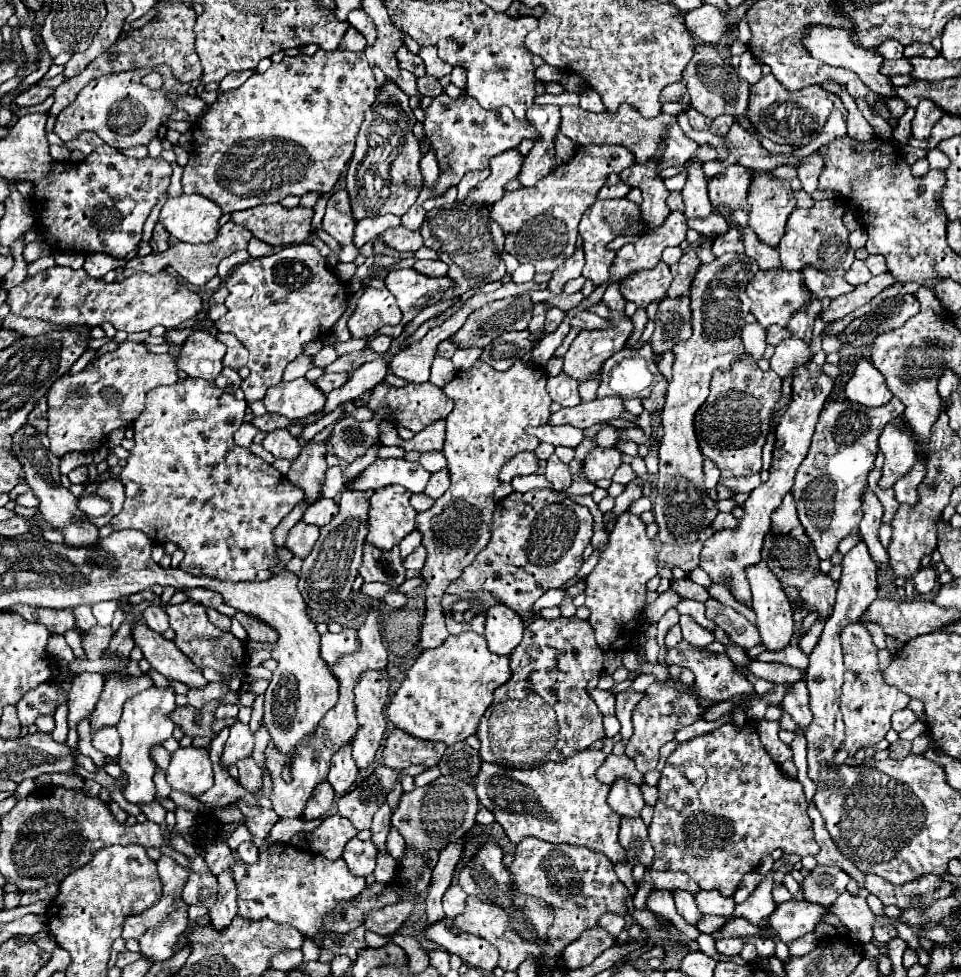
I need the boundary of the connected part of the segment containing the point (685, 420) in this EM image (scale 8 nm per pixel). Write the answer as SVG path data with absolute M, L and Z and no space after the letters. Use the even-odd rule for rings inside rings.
M724 253L712 263L700 265L692 279L692 337L688 341L680 341L680 345L672 349L672 381L668 385L666 403L660 415L664 437L658 451L660 471L652 511L658 525L658 539L662 543L696 541L698 533L720 513L704 487L704 455L694 433L694 415L708 397L712 373L716 369L728 371L734 361L748 355L740 341L740 331L744 327L744 317L750 311L750 299L744 291L752 279L752 265L752 259L746 255Z

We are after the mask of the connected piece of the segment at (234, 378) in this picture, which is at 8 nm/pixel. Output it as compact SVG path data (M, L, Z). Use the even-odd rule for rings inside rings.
M224 367L214 381L216 381L216 385L218 385L220 389L224 389L226 393L234 393L236 389L240 389L240 383L242 383L240 375L238 375L234 369L228 369L228 367Z

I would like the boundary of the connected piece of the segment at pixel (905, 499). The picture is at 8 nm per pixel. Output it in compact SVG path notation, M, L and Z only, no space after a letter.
M918 457L916 465L914 465L912 471L908 473L908 477L902 477L902 479L894 485L896 501L898 501L900 505L916 505L916 501L918 501L916 487L920 485L922 477L924 477L924 457Z

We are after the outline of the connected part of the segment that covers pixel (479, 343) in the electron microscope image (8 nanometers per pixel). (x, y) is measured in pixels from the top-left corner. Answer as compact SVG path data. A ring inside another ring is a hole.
M508 297L494 301L468 317L462 329L452 335L460 347L486 347L504 331L524 331L532 319L534 303L528 297Z

